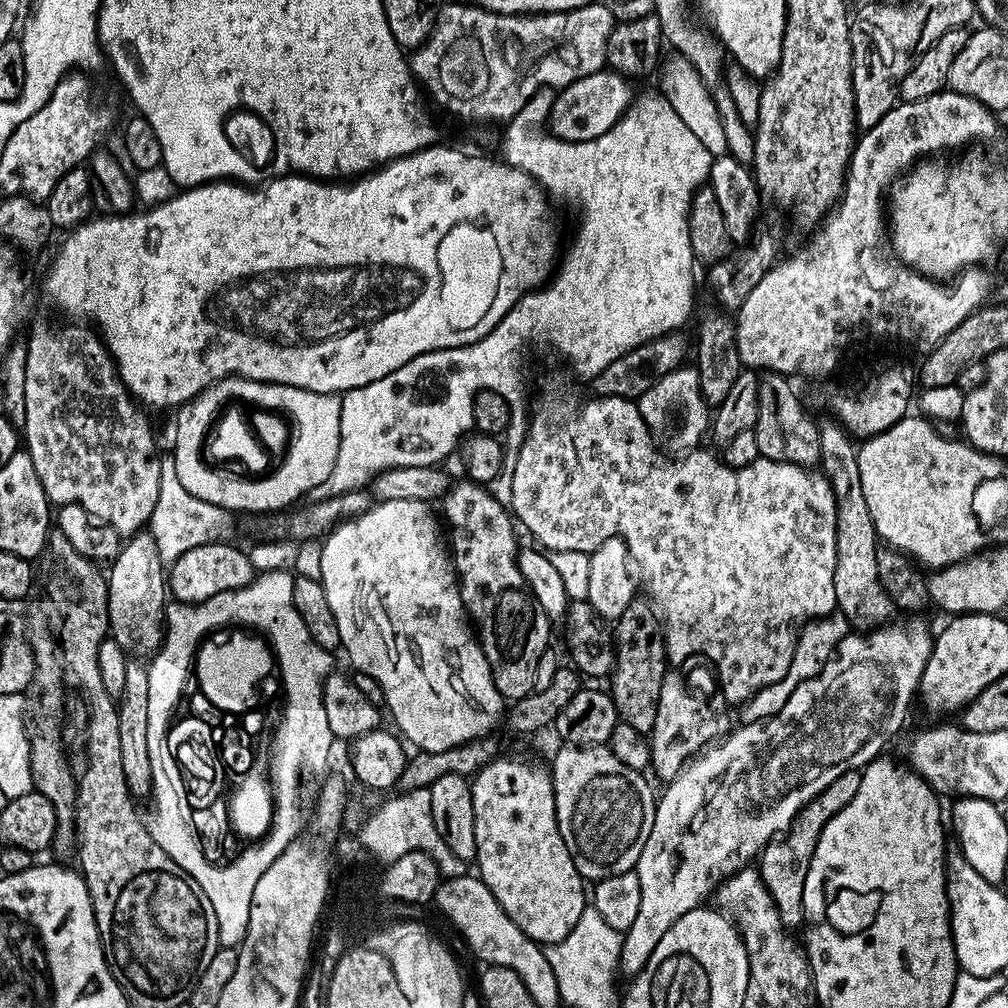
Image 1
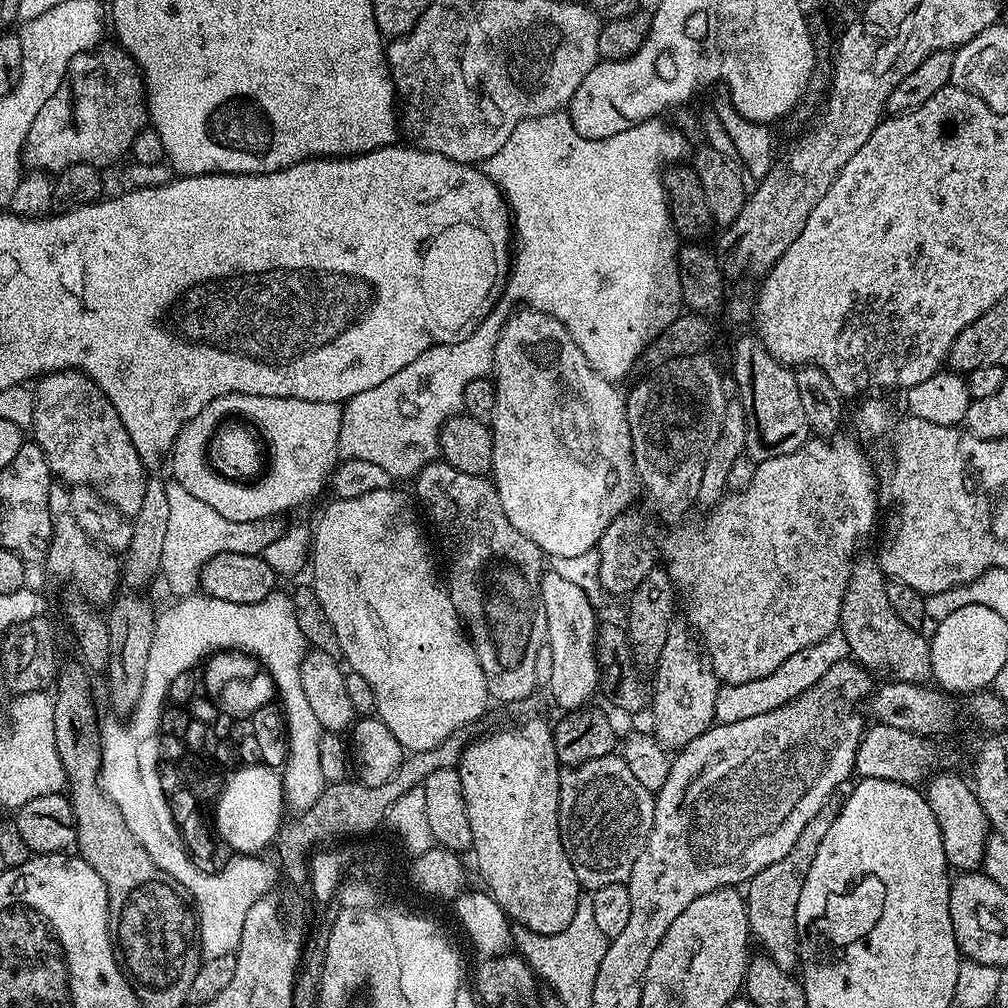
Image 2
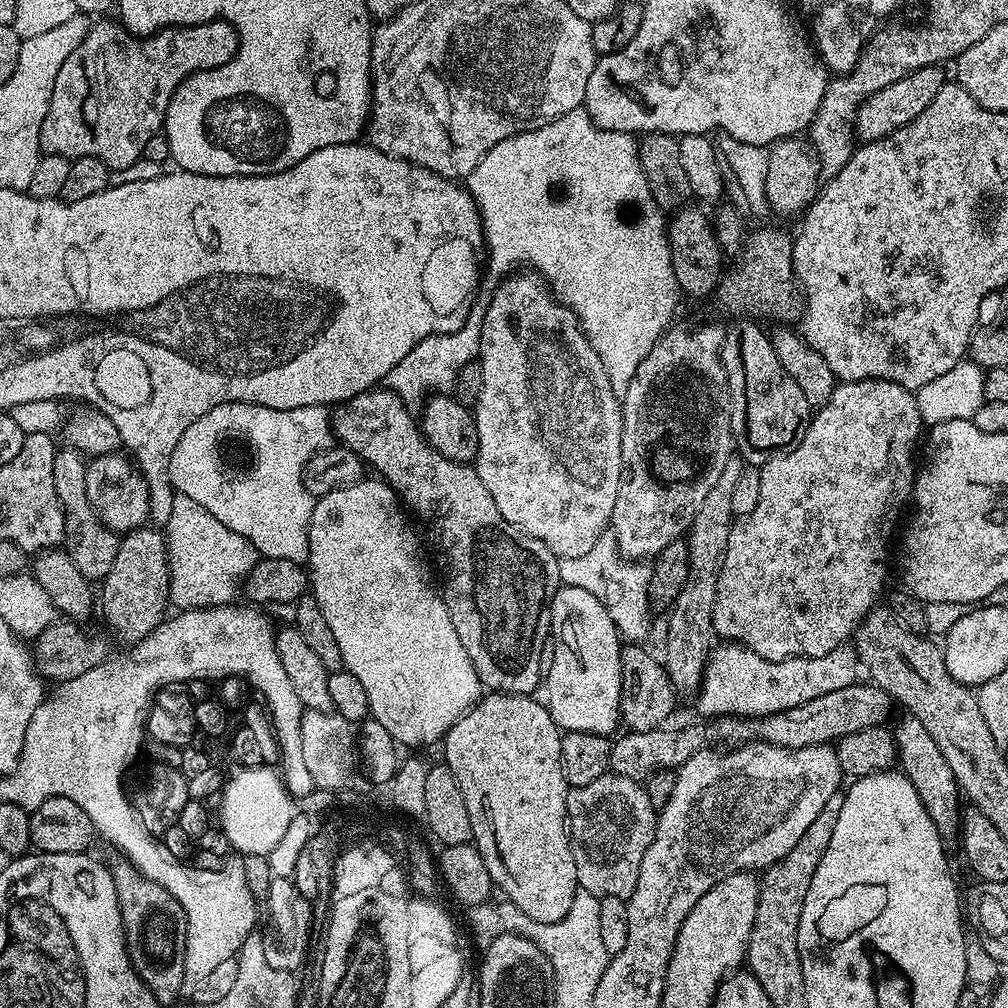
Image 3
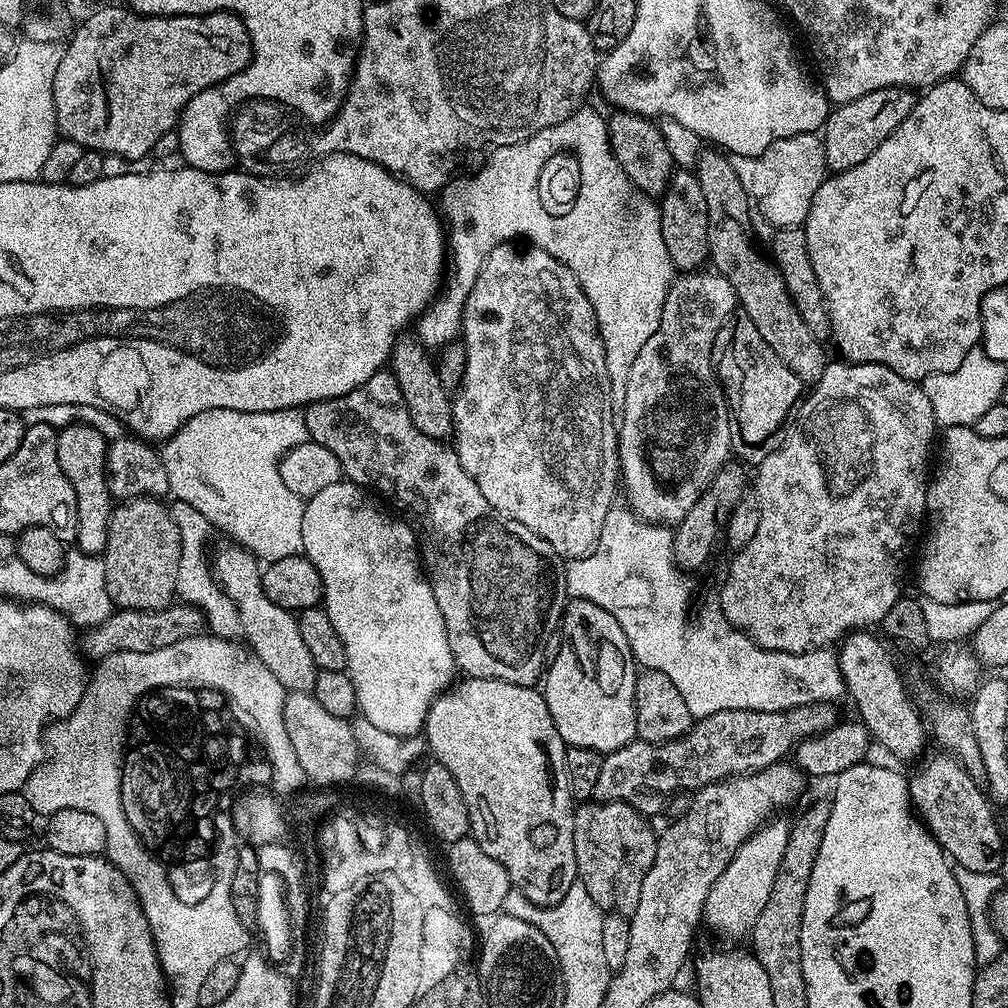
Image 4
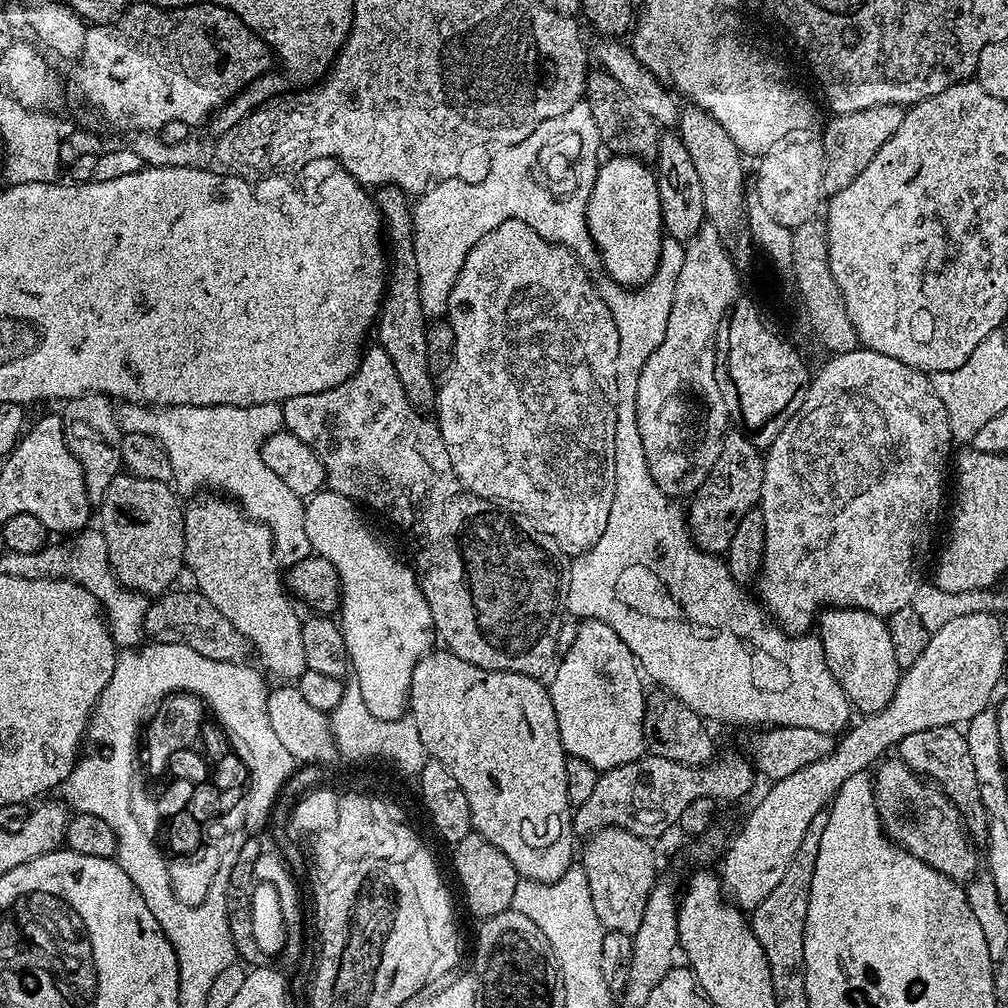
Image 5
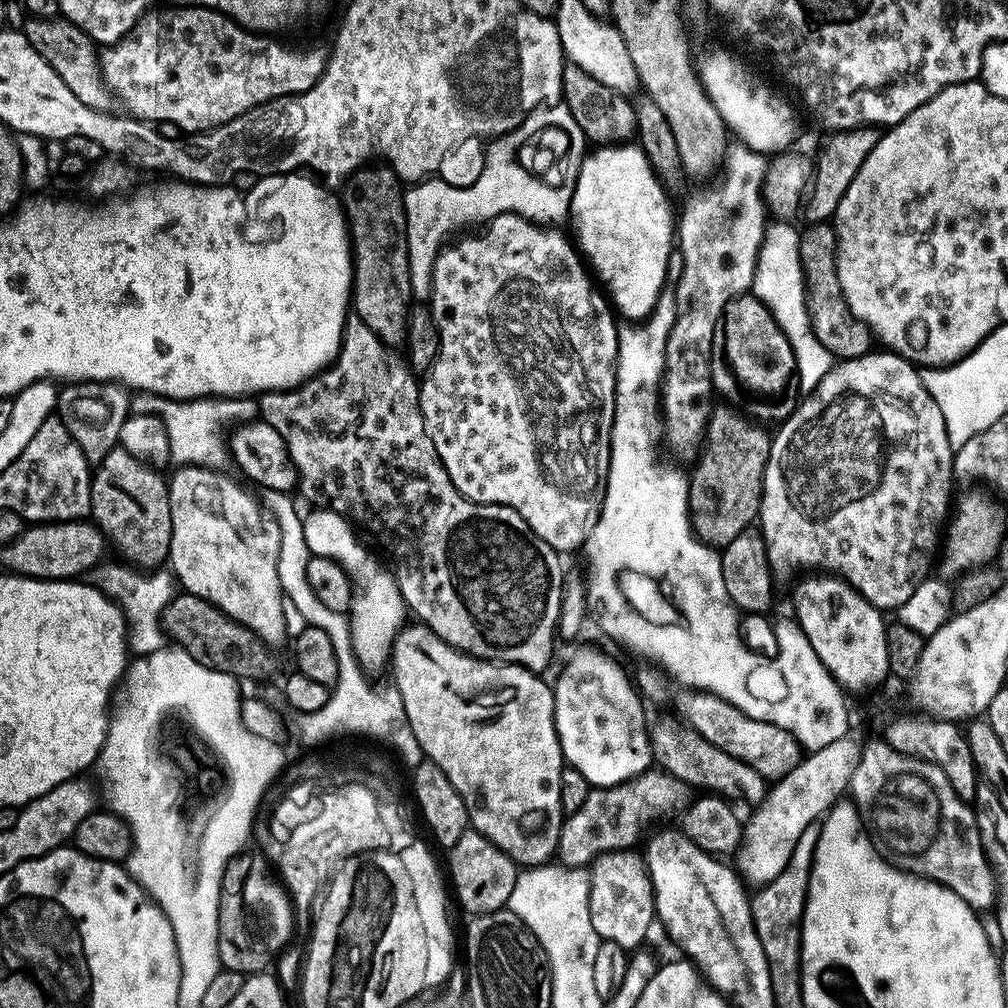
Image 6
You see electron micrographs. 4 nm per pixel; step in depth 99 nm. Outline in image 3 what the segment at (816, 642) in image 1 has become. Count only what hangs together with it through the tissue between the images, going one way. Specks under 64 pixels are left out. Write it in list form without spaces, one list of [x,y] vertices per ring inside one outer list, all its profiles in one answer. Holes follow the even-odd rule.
[[[731,642],[713,647],[708,665],[704,668],[704,681],[695,697],[696,708],[707,718],[718,716],[769,716],[785,712],[810,698],[822,698],[830,690],[857,683],[858,661],[851,643],[839,644],[830,654],[821,656],[795,656],[789,660],[767,660],[749,648]]]

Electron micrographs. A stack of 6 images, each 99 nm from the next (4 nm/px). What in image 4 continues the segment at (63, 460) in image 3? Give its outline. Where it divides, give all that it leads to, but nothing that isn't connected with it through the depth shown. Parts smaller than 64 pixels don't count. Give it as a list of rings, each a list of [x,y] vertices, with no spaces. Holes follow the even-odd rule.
[[[71,424],[57,431],[58,466],[62,466],[62,474],[70,478],[70,486],[74,486],[74,498],[78,498],[78,526],[76,527],[75,547],[92,556],[100,556],[108,541],[110,518],[114,507],[114,497],[108,489],[106,470],[106,454],[108,441],[94,430],[94,426]]]

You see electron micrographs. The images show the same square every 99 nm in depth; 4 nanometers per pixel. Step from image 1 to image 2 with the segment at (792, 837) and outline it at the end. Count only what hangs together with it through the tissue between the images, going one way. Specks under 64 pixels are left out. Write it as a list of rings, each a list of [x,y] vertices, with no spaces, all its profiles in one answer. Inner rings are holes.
[[[851,779],[839,784],[830,794],[826,806],[806,822],[806,830],[798,834],[798,842],[794,842],[794,850],[786,854],[786,858],[774,862],[774,866],[766,866],[754,874],[754,878],[746,885],[746,903],[748,906],[748,927],[751,935],[761,944],[763,951],[771,956],[782,968],[795,969],[798,964],[798,898],[802,894],[802,882],[806,882],[806,874],[810,874],[810,866],[814,866],[814,858],[818,854],[818,846],[822,846],[822,838],[834,826],[834,818],[842,810],[842,806],[850,798],[854,784]]]

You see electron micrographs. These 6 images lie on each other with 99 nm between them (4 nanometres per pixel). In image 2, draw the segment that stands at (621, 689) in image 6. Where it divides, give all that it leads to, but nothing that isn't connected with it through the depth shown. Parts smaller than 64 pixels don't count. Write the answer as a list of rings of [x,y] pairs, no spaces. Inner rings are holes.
[[[548,570],[540,577],[540,597],[546,606],[547,644],[552,651],[551,679],[548,684],[552,696],[564,707],[575,710],[585,707],[588,700],[601,687],[600,661],[596,659],[596,633],[598,619],[593,597],[582,586],[562,578],[562,574]]]

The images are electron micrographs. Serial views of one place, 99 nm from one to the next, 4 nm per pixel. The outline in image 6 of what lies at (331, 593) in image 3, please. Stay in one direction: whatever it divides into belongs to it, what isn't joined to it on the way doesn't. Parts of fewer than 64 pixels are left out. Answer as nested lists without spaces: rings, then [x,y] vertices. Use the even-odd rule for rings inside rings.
[[[316,508],[309,516],[303,517],[306,546],[313,556],[325,556],[338,562],[354,581],[350,609],[353,652],[365,673],[380,672],[384,667],[389,667],[392,648],[396,645],[397,636],[405,627],[404,619],[410,616],[410,608],[404,601],[404,594],[396,581],[393,569],[389,565],[387,568],[360,541],[361,533],[354,527],[353,521],[343,511],[332,508]]]

